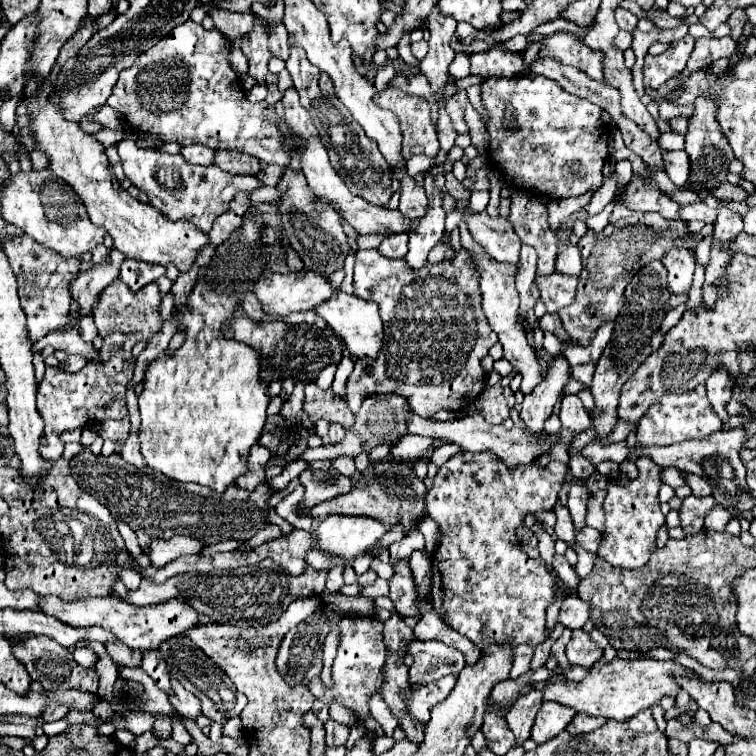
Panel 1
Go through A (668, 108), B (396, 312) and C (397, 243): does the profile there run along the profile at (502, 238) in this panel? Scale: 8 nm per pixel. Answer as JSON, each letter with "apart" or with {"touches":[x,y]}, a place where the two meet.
{"A":"apart","B":"apart","C":"apart"}

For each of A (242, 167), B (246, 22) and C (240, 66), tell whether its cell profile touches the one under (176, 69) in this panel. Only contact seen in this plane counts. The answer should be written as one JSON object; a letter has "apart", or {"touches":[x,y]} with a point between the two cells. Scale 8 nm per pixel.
{"A":{"touches":[239,151]},"B":{"touches":[223,34]},"C":{"touches":[229,63]}}

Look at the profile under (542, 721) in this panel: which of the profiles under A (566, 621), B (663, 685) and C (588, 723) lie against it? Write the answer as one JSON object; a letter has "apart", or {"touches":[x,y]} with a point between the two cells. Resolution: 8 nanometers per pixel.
{"A":"apart","B":{"touches":[561,704]},"C":{"touches":[571,720]}}

